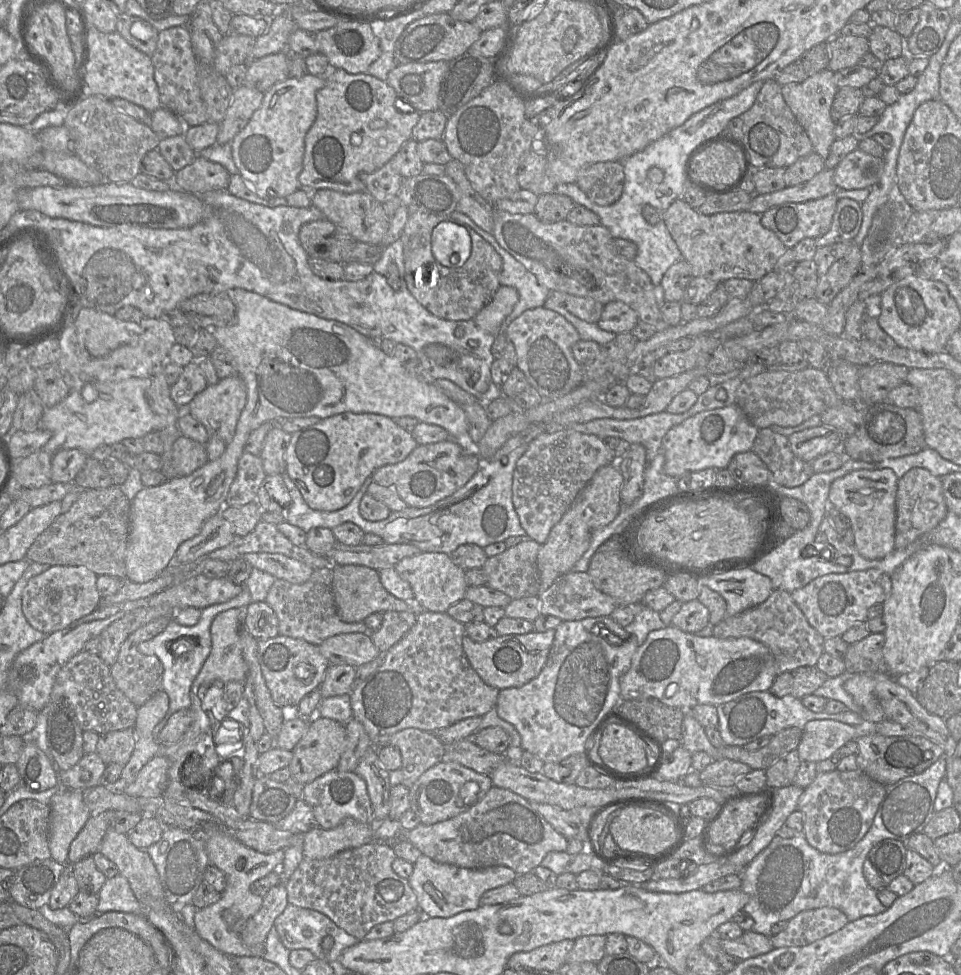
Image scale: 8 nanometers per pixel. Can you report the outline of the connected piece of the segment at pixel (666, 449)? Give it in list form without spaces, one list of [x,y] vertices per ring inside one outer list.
[[[737,404],[699,412],[665,434],[662,440],[664,472],[680,478],[687,472],[706,468],[726,469],[736,454],[751,451],[758,430]]]

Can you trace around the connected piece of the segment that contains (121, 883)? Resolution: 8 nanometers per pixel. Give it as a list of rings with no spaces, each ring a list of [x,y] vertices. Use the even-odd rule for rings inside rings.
[[[120,874],[107,879],[97,895],[99,913],[109,911],[141,913],[141,904],[135,897],[129,881]]]

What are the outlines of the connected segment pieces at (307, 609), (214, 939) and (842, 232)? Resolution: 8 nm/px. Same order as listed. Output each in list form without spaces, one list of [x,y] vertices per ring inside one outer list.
[[[332,567],[314,570],[310,578],[302,584],[293,584],[275,578],[267,593],[265,602],[277,616],[279,634],[319,645],[325,639],[334,635],[365,633],[367,631],[363,621],[347,623],[339,618],[332,593],[332,579]]]
[[[201,824],[200,827],[189,831],[204,843],[209,863],[220,869],[226,877],[226,888],[221,893],[220,899],[210,906],[196,910],[193,918],[194,929],[203,939],[223,953],[262,957],[265,942],[256,946],[246,946],[241,939],[241,932],[246,922],[261,908],[263,903],[263,897],[253,894],[250,887],[255,881],[282,866],[285,858],[284,850],[263,854],[244,845],[215,824]]]
[[[849,198],[838,199],[830,230],[815,239],[816,248],[840,242],[853,242],[860,231],[862,221],[863,212],[857,201]]]

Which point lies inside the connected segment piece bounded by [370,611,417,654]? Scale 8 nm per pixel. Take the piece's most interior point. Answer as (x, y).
(395, 624)

